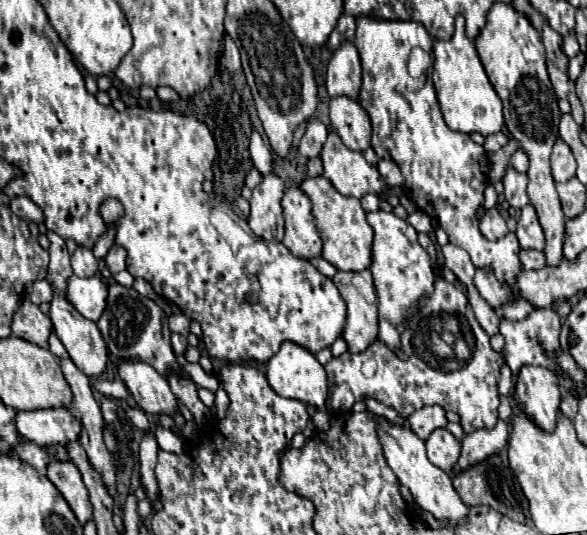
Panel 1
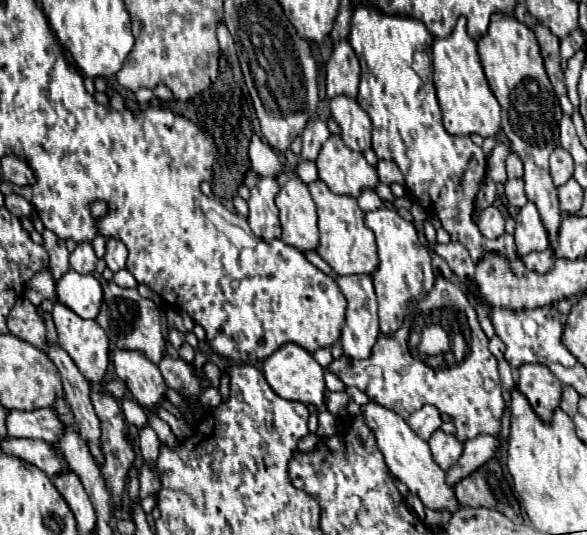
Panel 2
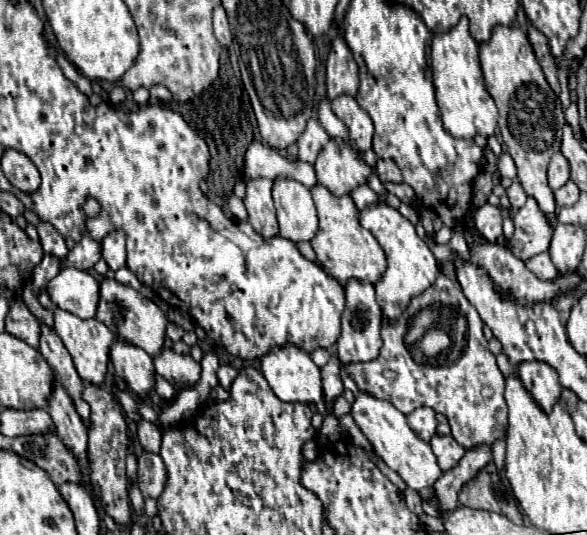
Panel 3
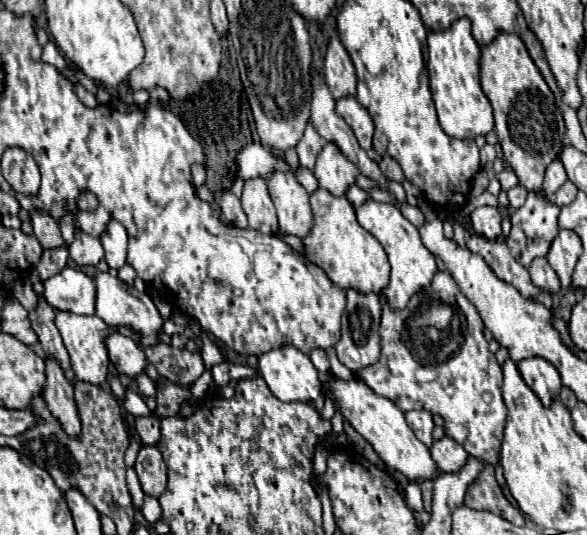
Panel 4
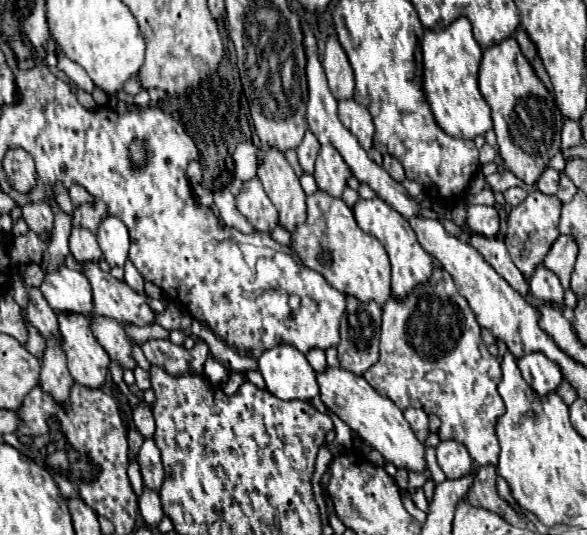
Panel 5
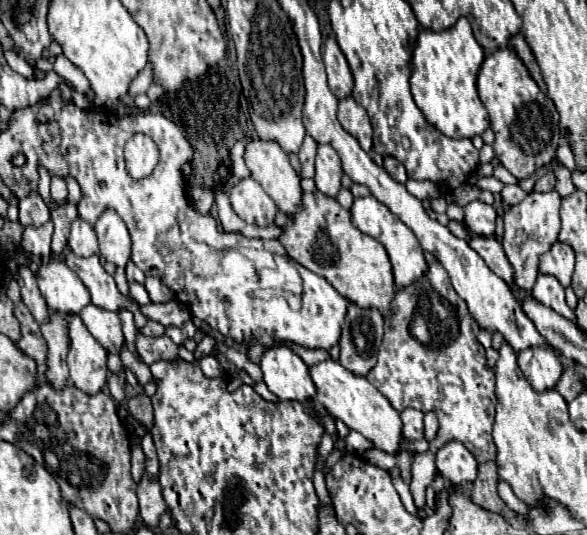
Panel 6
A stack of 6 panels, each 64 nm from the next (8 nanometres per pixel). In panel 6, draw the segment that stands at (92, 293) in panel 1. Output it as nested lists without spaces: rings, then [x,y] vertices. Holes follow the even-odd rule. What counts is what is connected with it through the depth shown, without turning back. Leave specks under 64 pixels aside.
[[[52,258],[50,262],[42,264],[36,280],[48,308],[54,312],[78,314],[90,304],[88,288],[82,284],[78,274],[66,266],[64,260]]]

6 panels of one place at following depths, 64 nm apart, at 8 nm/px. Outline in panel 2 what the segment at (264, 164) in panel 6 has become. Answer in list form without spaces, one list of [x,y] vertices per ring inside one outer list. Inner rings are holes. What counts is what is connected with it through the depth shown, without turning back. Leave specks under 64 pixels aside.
[[[298,178],[284,184],[276,196],[276,206],[280,210],[282,240],[300,252],[318,248],[318,226],[316,226],[316,206],[306,188]]]

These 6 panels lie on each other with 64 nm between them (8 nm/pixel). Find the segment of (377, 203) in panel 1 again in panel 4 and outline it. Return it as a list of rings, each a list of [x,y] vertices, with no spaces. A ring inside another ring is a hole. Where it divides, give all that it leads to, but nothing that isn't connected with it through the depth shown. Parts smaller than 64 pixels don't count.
[[[352,186],[352,188],[348,190],[346,198],[352,202],[352,206],[354,206],[354,208],[360,208],[360,206],[370,198],[370,196],[368,196],[368,192],[366,192],[366,190],[362,190],[362,188],[358,188],[358,186]]]

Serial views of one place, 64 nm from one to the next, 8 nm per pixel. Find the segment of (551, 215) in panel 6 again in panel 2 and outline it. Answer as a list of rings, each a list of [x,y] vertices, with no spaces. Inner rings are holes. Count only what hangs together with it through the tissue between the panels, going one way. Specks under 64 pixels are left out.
[[[528,202],[524,208],[520,208],[516,216],[516,246],[518,256],[524,256],[528,252],[540,252],[548,248],[548,232],[540,220],[540,214],[532,202]]]

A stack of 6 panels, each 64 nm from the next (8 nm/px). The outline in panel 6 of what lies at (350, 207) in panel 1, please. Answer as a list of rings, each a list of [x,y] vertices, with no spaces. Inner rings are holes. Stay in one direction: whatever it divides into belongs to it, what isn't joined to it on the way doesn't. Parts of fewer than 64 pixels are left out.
[[[322,192],[304,194],[304,210],[284,228],[280,242],[298,264],[326,278],[346,300],[360,308],[378,308],[388,316],[388,304],[396,292],[392,266],[386,248],[372,236],[362,234],[350,220],[350,212],[344,210],[338,200],[324,196]]]

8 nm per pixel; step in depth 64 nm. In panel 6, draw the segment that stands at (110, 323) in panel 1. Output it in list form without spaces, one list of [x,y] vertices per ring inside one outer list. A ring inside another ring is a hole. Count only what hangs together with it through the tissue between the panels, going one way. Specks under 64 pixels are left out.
[[[68,254],[66,264],[82,278],[82,282],[86,284],[92,296],[94,306],[104,308],[108,312],[116,312],[116,314],[120,310],[128,310],[134,314],[134,324],[138,328],[142,328],[148,322],[148,318],[140,312],[140,304],[132,296],[120,294],[114,278],[102,268],[98,256],[78,258],[76,254]]]

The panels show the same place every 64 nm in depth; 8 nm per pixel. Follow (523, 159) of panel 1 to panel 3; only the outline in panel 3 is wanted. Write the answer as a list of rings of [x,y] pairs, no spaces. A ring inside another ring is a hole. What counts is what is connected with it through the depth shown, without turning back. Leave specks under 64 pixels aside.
[[[502,152],[502,156],[500,156],[500,162],[498,162],[498,170],[500,170],[500,174],[502,176],[506,176],[506,178],[510,178],[510,180],[514,180],[516,178],[516,164],[514,164],[514,160],[512,160],[512,156],[508,154],[508,152]]]

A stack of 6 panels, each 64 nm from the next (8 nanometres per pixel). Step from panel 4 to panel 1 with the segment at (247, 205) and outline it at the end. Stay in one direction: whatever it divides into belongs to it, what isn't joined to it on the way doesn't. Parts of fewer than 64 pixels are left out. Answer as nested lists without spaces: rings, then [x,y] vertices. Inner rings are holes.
[[[276,174],[264,176],[262,184],[252,190],[248,224],[256,236],[266,242],[282,242],[284,238],[284,216],[282,216],[282,196],[286,184]]]

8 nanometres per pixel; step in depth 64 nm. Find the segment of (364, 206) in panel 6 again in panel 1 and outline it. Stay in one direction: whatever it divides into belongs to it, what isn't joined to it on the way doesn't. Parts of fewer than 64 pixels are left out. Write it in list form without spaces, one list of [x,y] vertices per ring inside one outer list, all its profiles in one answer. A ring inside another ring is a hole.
[[[384,210],[370,212],[368,224],[374,230],[370,272],[374,276],[374,284],[378,290],[378,316],[380,316],[378,340],[384,342],[392,352],[396,352],[396,356],[406,358],[406,354],[400,348],[400,326],[406,318],[408,308],[426,294],[434,292],[432,260],[428,252],[418,244],[416,230],[396,214]]]

